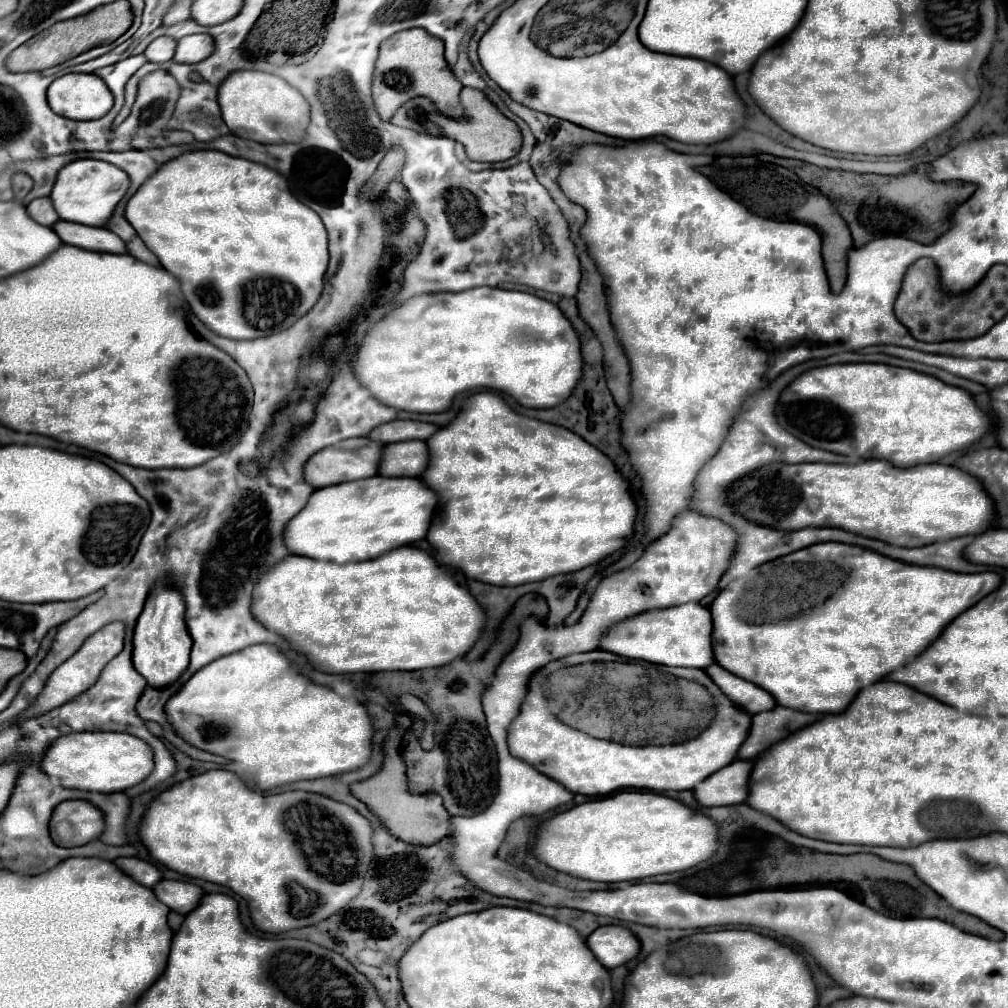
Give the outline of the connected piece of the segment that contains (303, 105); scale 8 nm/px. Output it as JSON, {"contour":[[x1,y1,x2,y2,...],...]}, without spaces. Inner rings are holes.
{"contour":[[233,71,219,85,217,103,229,131,257,143,299,143,309,125,309,103,305,97,285,79,265,71]]}

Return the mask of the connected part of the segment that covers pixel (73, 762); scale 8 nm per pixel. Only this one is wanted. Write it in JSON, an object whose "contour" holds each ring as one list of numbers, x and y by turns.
{"contour":[[69,733,57,737,41,759,41,771,69,789,115,793,141,783,151,773,151,747,129,733]]}

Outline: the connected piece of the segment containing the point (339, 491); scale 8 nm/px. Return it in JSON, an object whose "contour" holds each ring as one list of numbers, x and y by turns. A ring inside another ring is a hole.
{"contour":[[367,477,313,491,307,505,283,531,287,549,319,561,349,563,379,557,427,535,437,497,413,477]]}

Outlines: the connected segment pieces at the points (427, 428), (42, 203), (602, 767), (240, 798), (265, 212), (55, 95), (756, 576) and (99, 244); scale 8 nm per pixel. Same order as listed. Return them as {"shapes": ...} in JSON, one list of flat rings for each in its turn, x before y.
{"shapes":[[[391,421,375,427,367,437,373,441,379,441,383,445,395,443,395,441,407,441,407,439,421,439,425,441,439,429,437,425,431,423,421,423,421,421]],[[49,197,33,199,33,201,27,205,27,213,29,213,35,221,39,221,41,225,47,225,47,227,51,227,51,225,59,219,59,215,55,213,53,203,51,203]],[[599,649,579,655,567,655,557,661,551,661,531,677,529,691,521,703,519,715,511,721,507,729,507,745,513,757,529,763,553,781,559,781,571,793,581,793,589,797,605,797,621,789,693,789,699,781,707,779,711,773,723,769,723,765,729,765,735,759,737,749,749,733,751,717,745,711,737,709,731,701,723,699,723,693,717,685,709,691,717,705,717,713,711,725,695,739,679,745,619,745,595,739,561,723,547,707,541,681,559,667,591,661,615,661,615,655]],[[205,771,201,775,179,781,175,785,171,785,169,789,165,789,163,793,159,793,143,815,143,821,139,827,139,837,141,837,141,843,145,845,145,849,149,851,149,855,155,861,159,861,161,865,165,865,181,875,187,875,187,877,225,885,231,891,235,891,239,897,243,897,247,901,247,905,251,907,249,913,251,913,253,925,265,933,283,933,289,929,315,925,317,921,323,921,329,915,333,915,335,911,339,911,343,905,347,905,347,901,351,901,351,897,355,897,359,893,361,879,363,879,367,865,371,861,371,855,373,855,371,853,371,827,367,825,367,819,361,817,359,813,355,813,355,809,351,809,349,805,337,803,323,795,305,793,305,791,285,791,285,793,277,793,277,795,263,795,263,793,257,793,257,791,251,791,249,787,245,787,245,783,231,771]],[[187,151,167,163,163,163,139,189,137,193,127,201,125,207,125,219,133,225,137,235,143,239,143,243,159,257,161,265,177,277,185,287,181,287,185,299,189,301,191,309,195,315,215,333,221,337,231,337,231,339,259,339,267,335,281,333,289,329,297,319,301,319,319,299,323,291,323,275,327,269,329,253,327,253,327,231,315,211,311,211,307,205,303,205,289,189,287,179,277,173,275,169,269,169,267,165,243,159,243,157,231,157,221,151]],[[69,73,57,77,47,89,49,107,67,119,99,119,113,107,109,87,97,75]],[[817,543,805,549,799,549,795,553,789,553,785,557,779,557,775,561,763,563,757,569,749,571,743,577,737,577,733,583,729,583,711,603,711,617,713,617,713,653,715,661,727,669,729,673,755,683,761,689,767,689,767,693,773,695,773,699,783,707,793,707,797,711,805,713,841,713,841,709,847,709,847,705,853,701,855,693,863,689,863,685,871,685,885,675,889,675,895,669,901,669,911,657,919,655,939,633,947,623,951,623,959,613,975,605,979,597,985,597,999,585,997,573,955,573,945,569,931,569,931,567,919,567,919,565,903,565,901,561,895,561,891,557,881,557,875,551,845,545,845,543]],[[57,221,53,225,55,233,59,233,63,243,91,249,91,251,103,251,103,253,125,253,125,243,109,229,105,227,89,227,79,225,71,221]]]}

